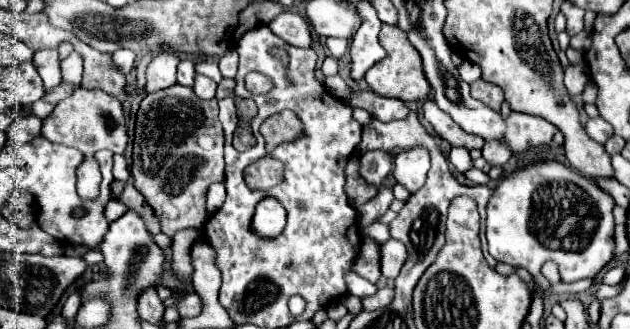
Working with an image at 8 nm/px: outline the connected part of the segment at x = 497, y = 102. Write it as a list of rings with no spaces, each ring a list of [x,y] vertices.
[[[483,79],[471,83],[471,97],[483,101],[487,107],[491,107],[495,111],[499,111],[501,103],[503,103],[503,91],[497,89],[497,85],[491,85]]]

